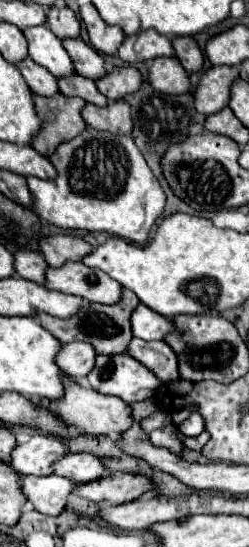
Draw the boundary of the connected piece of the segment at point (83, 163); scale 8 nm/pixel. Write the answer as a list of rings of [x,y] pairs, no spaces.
[[[87,127],[87,131],[83,131],[69,143],[61,143],[49,159],[57,169],[57,179],[43,181],[39,177],[27,177],[29,189],[35,199],[33,211],[37,211],[39,217],[47,219],[51,225],[61,227],[61,229],[109,233],[109,235],[127,239],[137,245],[145,245],[149,241],[153,225],[163,215],[167,197],[165,197],[157,177],[151,173],[149,165],[145,163],[141,151],[133,143],[133,137],[127,137],[127,135],[117,137],[117,135],[95,131],[95,129]]]

